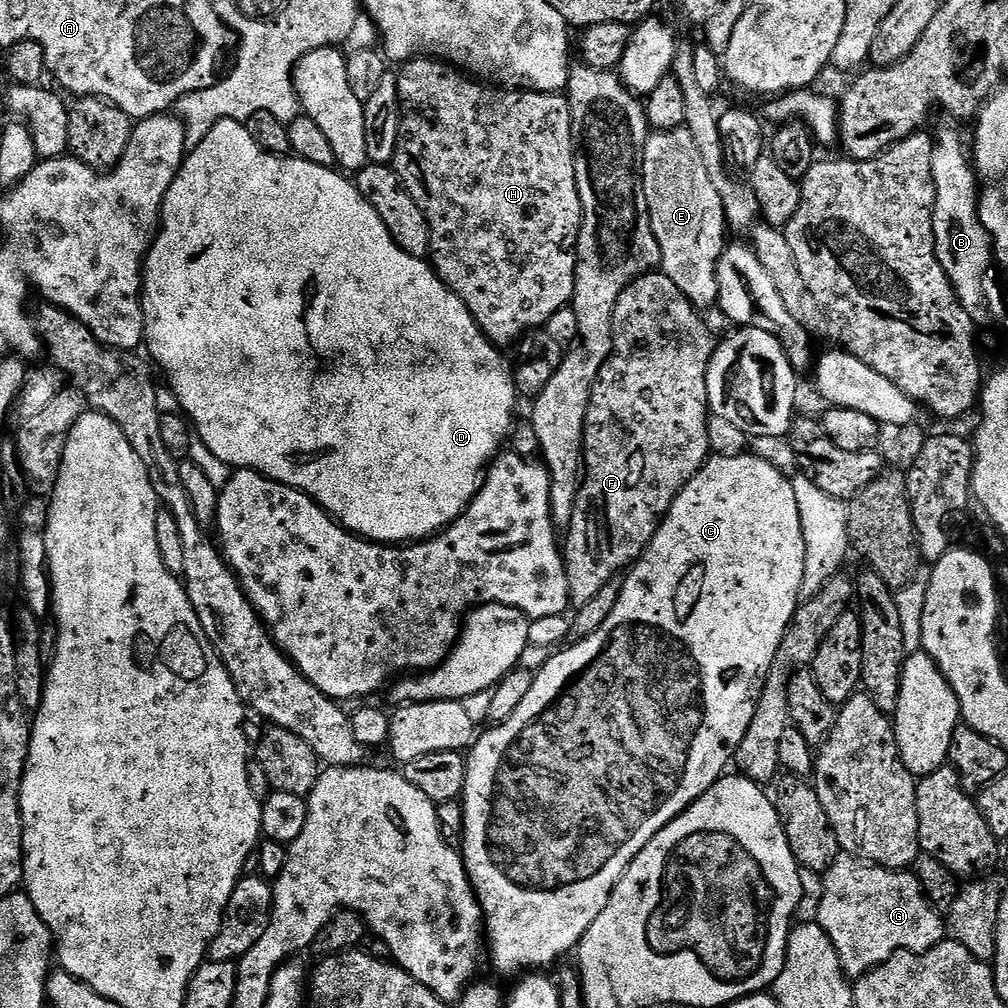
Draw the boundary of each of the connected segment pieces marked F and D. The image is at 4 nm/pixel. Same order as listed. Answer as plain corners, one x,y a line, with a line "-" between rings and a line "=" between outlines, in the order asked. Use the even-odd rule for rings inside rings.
653,270
645,276
638,277
626,286
626,290
622,290
622,294
618,294
618,302
612,315
612,353
602,366
599,380
596,380
592,387
592,405
588,407
584,427
584,478
578,498
574,502
574,518
570,518
566,529
568,541
563,541
562,544
564,569
568,579
568,598
573,605
579,606
590,602
590,598
594,598
594,594
598,594
598,590
602,590
606,582
617,579
625,570
631,569
648,549
649,542
664,521
674,498
678,498
678,494
687,486
690,478
694,478
694,474
698,474
698,470
702,470
702,466
710,458
707,368
710,366
712,353
717,348
717,341
712,340
712,332
704,325
704,320
700,316
703,315
688,301
686,294
682,294
682,290
678,290
678,286
674,286
674,282
670,282
670,278
662,270
=
219,120
210,130
210,134
206,134
206,138
202,138
202,142
195,145
185,155
184,162
180,165
179,174
176,175
170,190
164,196
158,231
142,265
142,303
144,305
143,343
146,348
148,344
149,354
156,359
157,366
164,371
164,376
168,379
165,380
167,387
171,388
173,394
180,399
181,409
194,425
195,435
200,436
202,442
206,442
206,446
210,446
212,453
218,458
222,458
222,462
226,462
233,469
260,472
264,476
269,476
271,480
277,480
280,484
305,492
336,523
341,524
349,532
353,532
355,536
362,536
365,540
372,540
376,544
403,546
417,540
426,540
429,536
435,536
437,532
443,532
449,524
454,523
468,509
468,503
480,491
486,469
490,462
496,459
501,449
505,447
506,441
514,431
514,421
517,419
516,400
518,400
518,393
513,365
508,365
507,358
500,353
503,351
493,344
488,339
488,335
480,329
468,307
438,279
436,269
432,267
431,263
418,258
410,258
410,254
406,254
396,245
390,230
386,230
386,222
382,222
382,218
378,218
378,210
374,210
374,206
370,206
370,202
366,202
366,198
362,198
355,183
347,175
330,168
314,166
314,162
306,162
291,154
275,156
262,150
262,146
258,146
258,142
254,142
254,138
250,138
248,127
239,120

